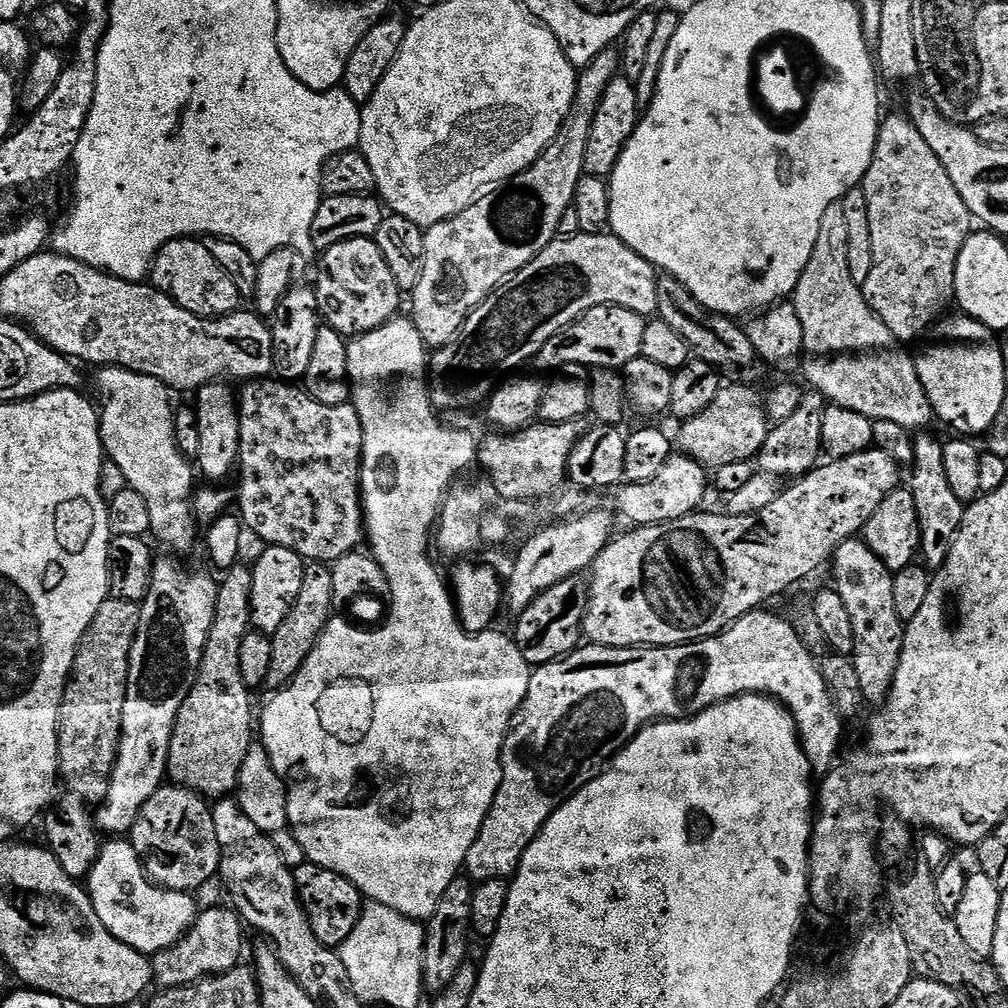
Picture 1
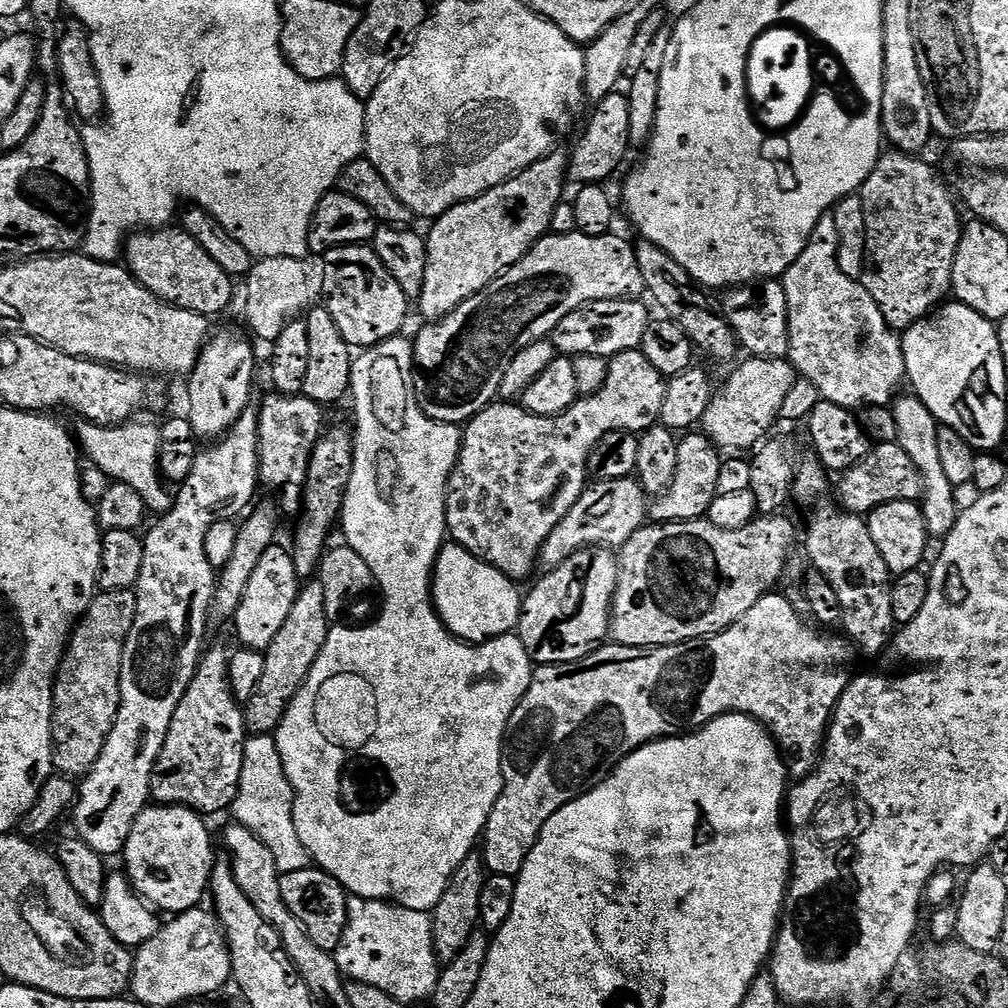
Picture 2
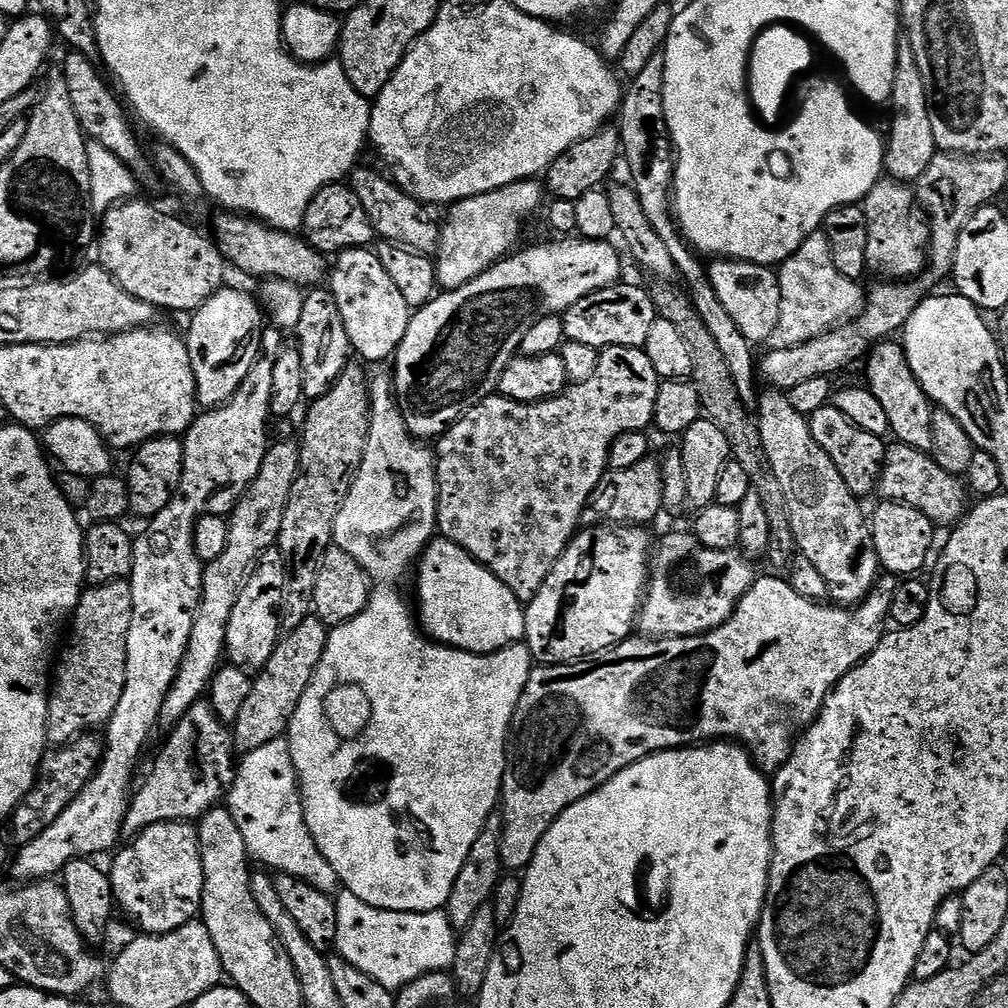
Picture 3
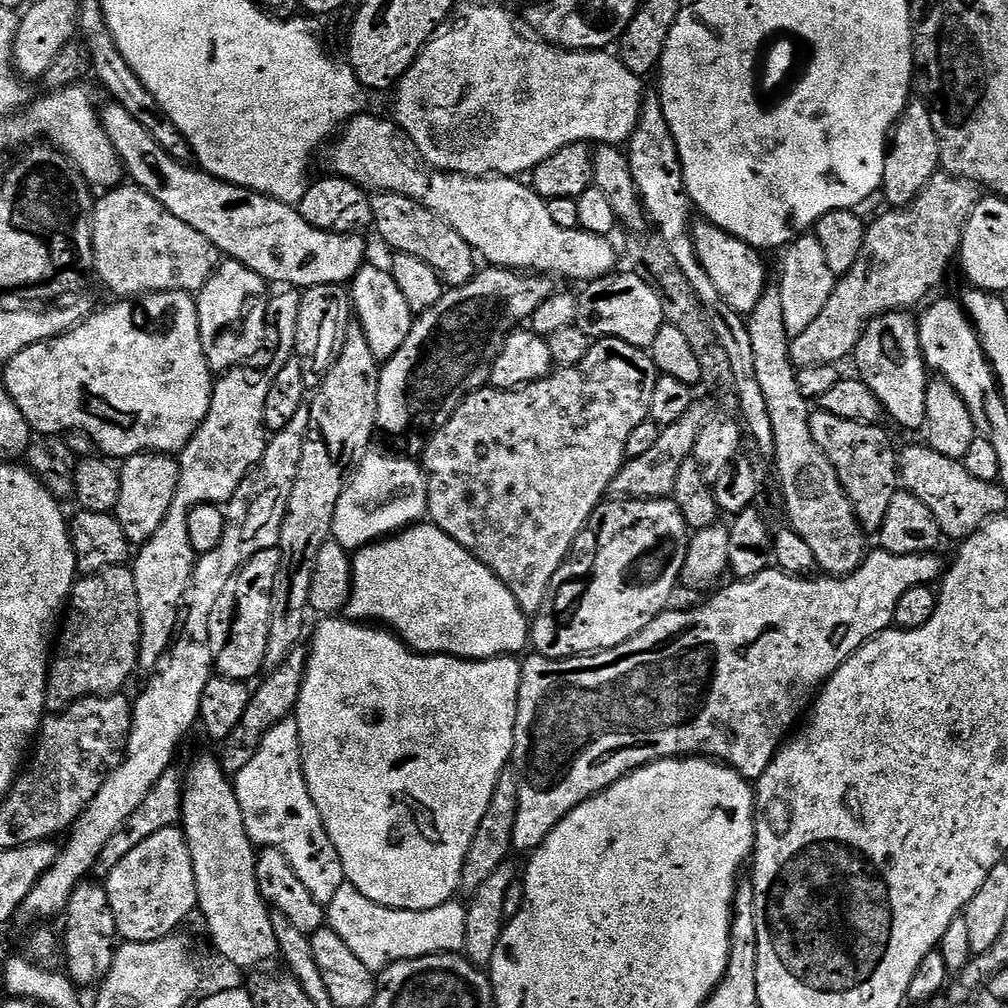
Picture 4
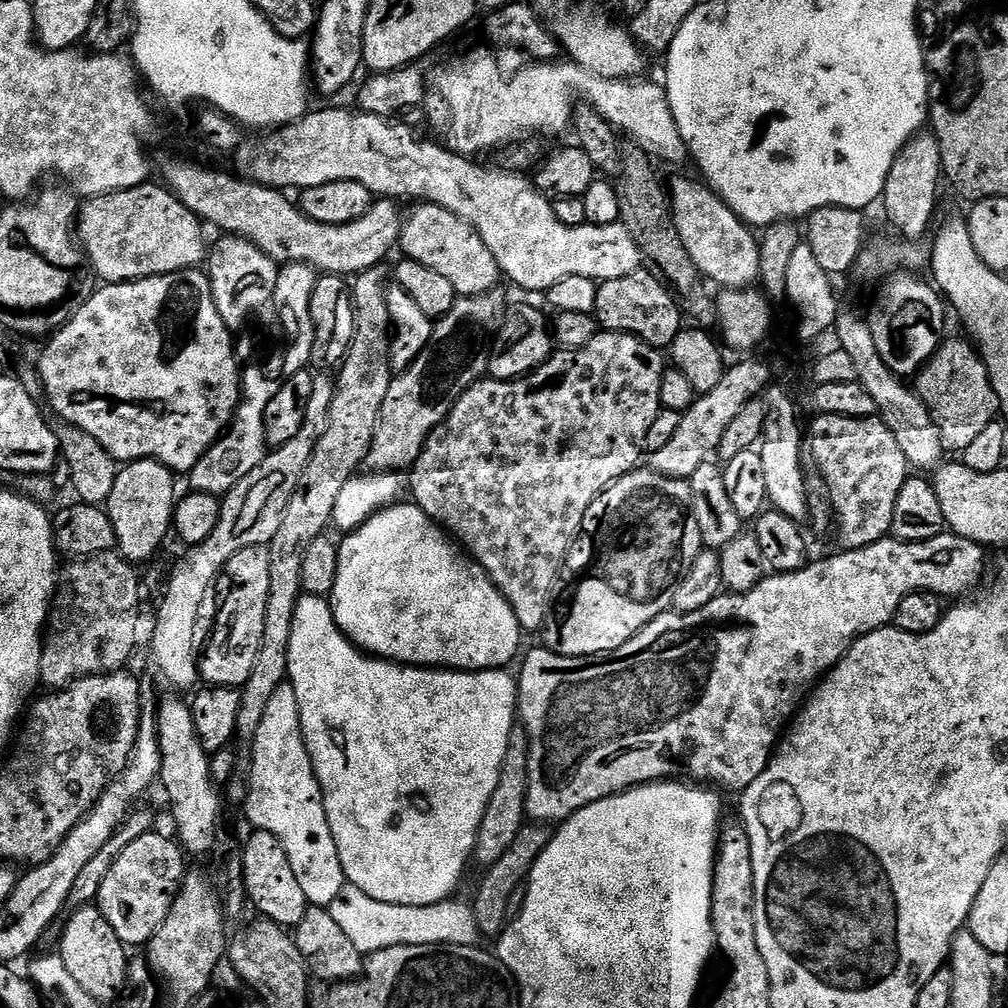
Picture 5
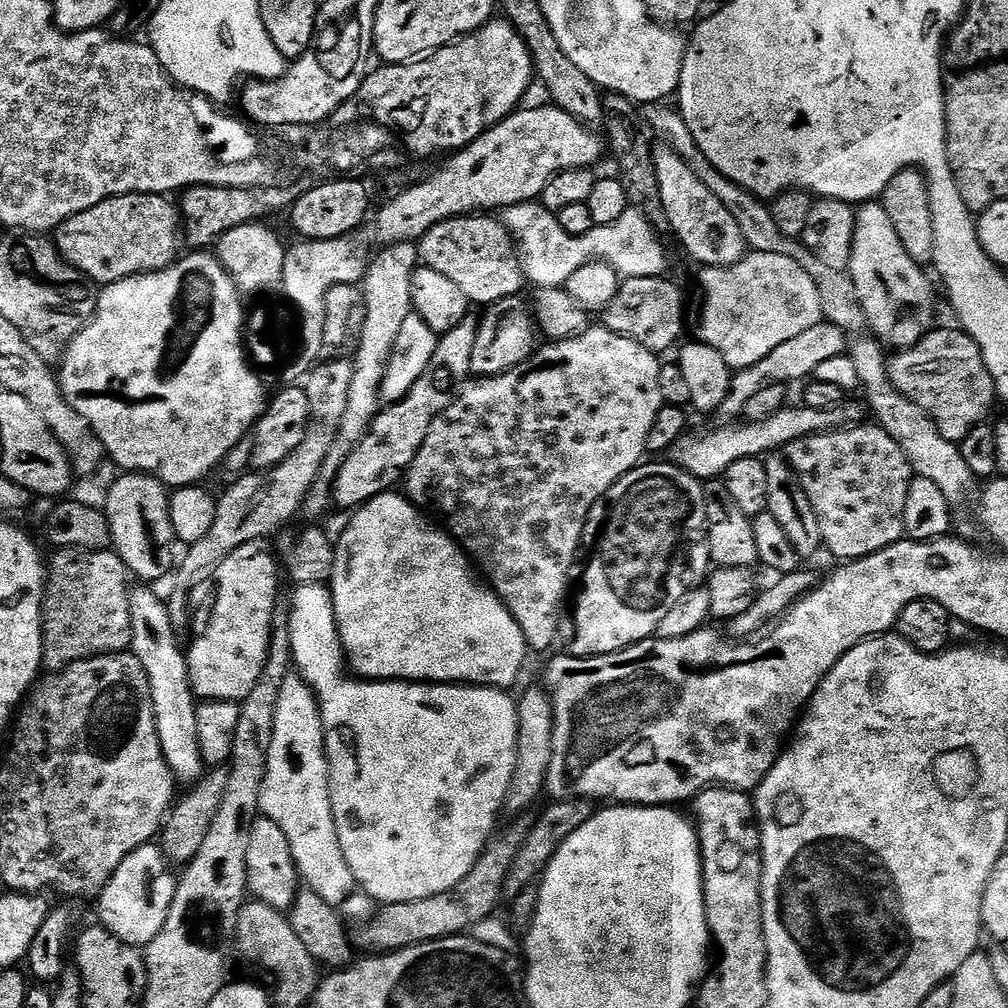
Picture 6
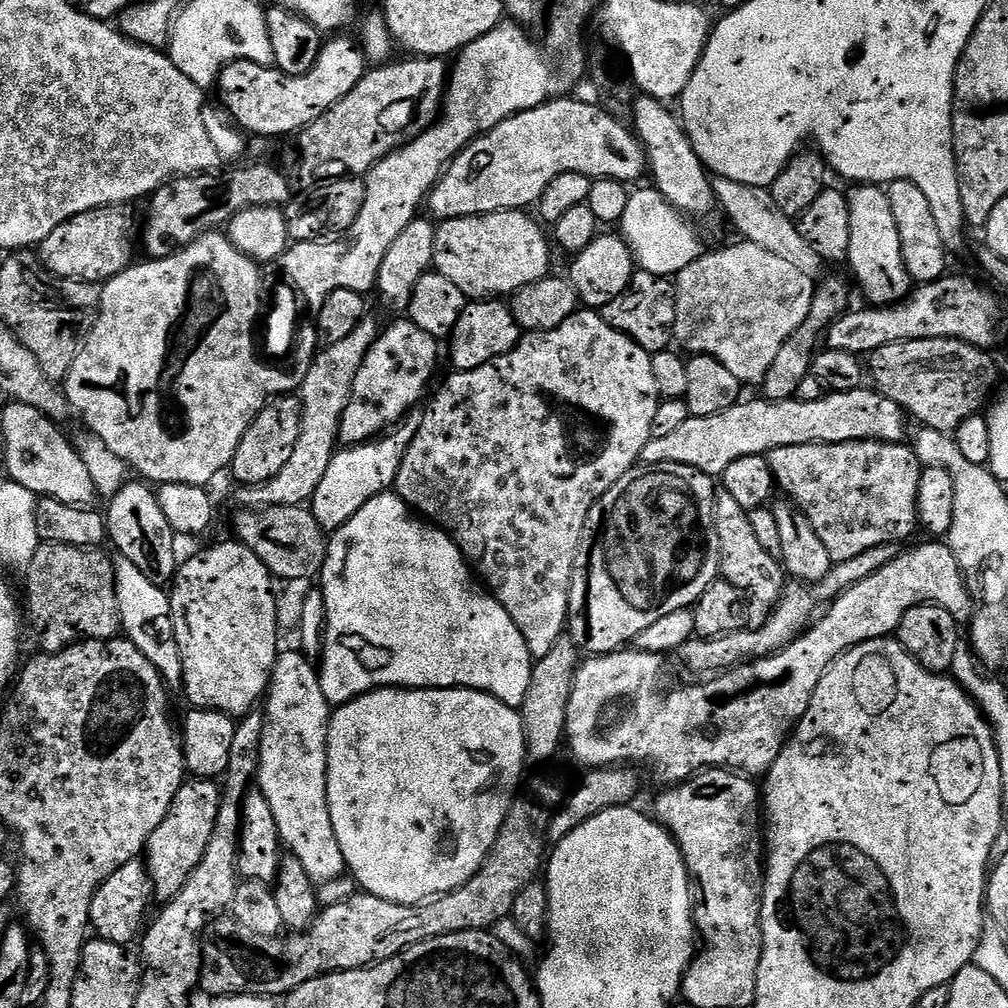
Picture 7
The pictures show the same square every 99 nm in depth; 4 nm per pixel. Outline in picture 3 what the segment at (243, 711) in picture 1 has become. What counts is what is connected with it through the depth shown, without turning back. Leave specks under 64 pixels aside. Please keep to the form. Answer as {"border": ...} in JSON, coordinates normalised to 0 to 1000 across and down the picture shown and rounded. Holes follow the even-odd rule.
{"border":[[[199,696],[188,700],[185,709],[166,727],[167,735],[155,750],[151,763],[131,787],[123,813],[122,828],[140,829],[149,819],[161,815],[194,815],[223,793],[230,781],[236,757],[234,739],[230,737],[227,719],[212,708],[209,698]]]}

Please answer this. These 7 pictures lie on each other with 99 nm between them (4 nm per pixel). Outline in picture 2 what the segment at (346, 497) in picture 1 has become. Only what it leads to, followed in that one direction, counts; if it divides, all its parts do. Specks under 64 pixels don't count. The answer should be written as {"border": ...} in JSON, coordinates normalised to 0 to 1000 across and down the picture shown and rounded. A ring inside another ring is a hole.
{"border":[[[269,391],[256,401],[256,454],[258,480],[270,488],[279,488],[276,504],[279,509],[293,513],[300,504],[302,479],[312,442],[323,428],[322,406],[301,391],[280,393]]]}

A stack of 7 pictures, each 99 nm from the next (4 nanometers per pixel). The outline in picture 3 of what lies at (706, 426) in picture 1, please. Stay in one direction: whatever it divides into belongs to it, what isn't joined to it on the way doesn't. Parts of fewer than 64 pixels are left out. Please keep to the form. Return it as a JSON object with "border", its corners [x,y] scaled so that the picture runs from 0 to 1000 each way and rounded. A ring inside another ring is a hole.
{"border":[[[869,280],[865,287],[860,287],[859,297],[855,302],[855,309],[844,319],[838,320],[836,323],[827,325],[823,329],[818,329],[816,333],[808,335],[799,341],[793,341],[787,345],[767,344],[767,349],[762,349],[752,361],[752,369],[758,377],[770,387],[781,387],[788,383],[794,382],[796,379],[802,378],[804,375],[815,375],[816,373],[828,374],[828,369],[833,369],[836,365],[847,360],[853,352],[856,354],[870,339],[880,338],[885,333],[892,330],[899,323],[899,319],[903,315],[903,312],[907,312],[907,308],[912,304],[914,298],[919,293],[919,287],[915,283],[909,282],[913,280]]]}

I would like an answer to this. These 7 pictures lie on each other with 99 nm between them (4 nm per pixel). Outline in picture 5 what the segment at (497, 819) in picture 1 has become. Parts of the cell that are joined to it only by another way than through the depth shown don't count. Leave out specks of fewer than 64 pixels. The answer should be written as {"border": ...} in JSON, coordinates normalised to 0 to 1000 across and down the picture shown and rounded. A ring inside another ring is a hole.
{"border":[[[939,526],[931,534],[923,534],[919,538],[899,538],[898,536],[891,536],[888,534],[872,536],[858,544],[833,546],[833,549],[831,549],[830,552],[821,552],[818,556],[807,555],[805,558],[799,560],[798,563],[793,563],[790,567],[775,567],[773,569],[759,570],[758,576],[752,581],[748,581],[748,585],[744,585],[743,587],[722,587],[721,589],[712,590],[704,597],[700,597],[700,601],[696,601],[696,605],[690,605],[688,607],[672,607],[670,605],[664,605],[659,607],[653,613],[646,615],[646,617],[643,618],[640,623],[637,623],[633,629],[629,629],[629,633],[625,633],[625,637],[613,641],[613,645],[598,647],[592,651],[555,651],[554,649],[544,646],[544,644],[539,641],[533,641],[533,643],[521,653],[520,660],[517,661],[516,667],[514,666],[514,710],[518,715],[520,725],[524,728],[524,783],[522,784],[523,813],[537,819],[552,819],[563,813],[564,810],[568,810],[574,802],[585,800],[589,796],[593,796],[602,790],[610,790],[612,786],[622,786],[624,782],[629,782],[637,778],[649,778],[656,774],[674,775],[678,772],[683,776],[693,776],[695,779],[709,780],[714,784],[719,784],[718,782],[731,782],[731,784],[742,782],[744,776],[748,776],[748,772],[752,772],[752,768],[756,768],[756,764],[760,764],[760,760],[766,754],[776,731],[779,729],[780,723],[783,721],[784,715],[789,711],[790,707],[794,705],[806,684],[809,683],[812,676],[820,671],[826,661],[830,659],[830,657],[832,657],[832,655],[834,655],[843,644],[845,644],[845,638],[847,638],[848,635],[854,635],[859,629],[869,627],[873,623],[882,622],[882,620],[888,616],[891,597],[895,597],[895,593],[899,593],[908,587],[925,587],[928,591],[934,593],[941,593],[940,591],[952,591],[948,593],[956,593],[959,592],[956,591],[959,587],[965,586],[964,588],[967,588],[969,586],[968,578],[971,577],[972,570],[976,567],[976,551],[978,551],[976,541],[967,540],[953,532],[947,532],[947,530]]]}

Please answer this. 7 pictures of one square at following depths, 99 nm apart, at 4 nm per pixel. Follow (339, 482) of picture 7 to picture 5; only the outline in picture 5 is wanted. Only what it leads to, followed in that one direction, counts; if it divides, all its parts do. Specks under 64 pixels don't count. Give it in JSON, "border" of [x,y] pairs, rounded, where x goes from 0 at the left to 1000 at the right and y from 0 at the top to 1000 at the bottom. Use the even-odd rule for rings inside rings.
{"border":[[[495,289],[483,290],[481,294],[457,294],[451,304],[441,313],[436,314],[428,326],[425,342],[411,355],[409,362],[403,368],[390,372],[387,387],[383,387],[383,395],[379,399],[377,414],[371,427],[369,440],[360,458],[360,463],[366,469],[391,468],[394,470],[408,465],[413,455],[419,450],[425,432],[444,414],[446,407],[458,395],[460,388],[472,380],[483,370],[484,350],[496,324],[500,322],[502,301],[495,294]]]}

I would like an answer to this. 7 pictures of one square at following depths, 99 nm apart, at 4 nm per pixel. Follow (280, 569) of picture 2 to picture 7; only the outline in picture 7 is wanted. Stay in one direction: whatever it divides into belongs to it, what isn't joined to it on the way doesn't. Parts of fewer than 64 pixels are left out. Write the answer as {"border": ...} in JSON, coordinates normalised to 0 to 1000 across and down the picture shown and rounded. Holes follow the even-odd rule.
{"border":[[[230,534],[188,553],[176,563],[169,583],[171,616],[181,649],[181,687],[187,689],[190,702],[207,702],[231,712],[241,712],[263,693],[276,650],[274,591],[270,588],[270,579],[272,572],[260,554]]]}

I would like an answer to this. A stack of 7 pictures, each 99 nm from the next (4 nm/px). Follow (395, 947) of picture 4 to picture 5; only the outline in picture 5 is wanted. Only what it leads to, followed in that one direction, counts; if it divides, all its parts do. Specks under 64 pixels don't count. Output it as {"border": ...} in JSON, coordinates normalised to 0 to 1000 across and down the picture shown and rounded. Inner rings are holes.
{"border":[[[342,875],[339,884],[327,895],[325,906],[331,915],[342,927],[347,930],[347,935],[355,938],[358,946],[368,946],[375,942],[383,942],[387,938],[431,938],[432,937],[449,937],[450,938],[466,938],[477,932],[475,923],[472,922],[472,912],[468,906],[467,896],[445,891],[438,893],[436,897],[427,899],[395,899],[387,895],[375,895],[375,891],[367,891],[355,879]]]}

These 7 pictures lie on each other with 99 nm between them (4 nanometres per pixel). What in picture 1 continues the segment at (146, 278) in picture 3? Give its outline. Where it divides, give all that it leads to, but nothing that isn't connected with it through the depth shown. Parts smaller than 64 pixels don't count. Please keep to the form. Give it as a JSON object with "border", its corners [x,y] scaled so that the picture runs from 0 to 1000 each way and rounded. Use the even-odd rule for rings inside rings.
{"border":[[[198,236],[170,238],[159,246],[159,251],[151,259],[149,278],[154,285],[163,290],[181,308],[188,308],[188,312],[203,315],[227,313],[239,305],[240,295],[232,284],[232,279],[212,260],[205,241]]]}

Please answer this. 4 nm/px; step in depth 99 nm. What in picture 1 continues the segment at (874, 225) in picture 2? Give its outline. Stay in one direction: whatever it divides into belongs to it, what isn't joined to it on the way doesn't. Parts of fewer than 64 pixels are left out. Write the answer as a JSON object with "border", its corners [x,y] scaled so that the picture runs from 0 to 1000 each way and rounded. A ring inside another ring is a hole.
{"border":[[[895,113],[878,114],[874,118],[867,157],[863,161],[863,169],[859,169],[855,186],[859,192],[859,212],[863,216],[863,241],[867,248],[867,264],[863,268],[863,276],[859,276],[855,284],[857,295],[863,308],[867,308],[888,337],[909,337],[941,309],[940,305],[945,305],[950,252],[958,236],[966,229],[966,216],[958,200],[954,200],[954,192],[946,188],[946,181],[942,181],[942,173],[938,173],[938,165],[931,161],[931,153],[919,145],[919,137],[915,137],[904,119]]]}

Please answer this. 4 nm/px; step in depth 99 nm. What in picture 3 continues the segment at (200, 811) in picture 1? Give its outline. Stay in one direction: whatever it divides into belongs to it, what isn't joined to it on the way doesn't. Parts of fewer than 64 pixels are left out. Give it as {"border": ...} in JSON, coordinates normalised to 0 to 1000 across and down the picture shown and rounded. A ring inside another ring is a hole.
{"border":[[[161,815],[157,819],[149,819],[140,829],[125,837],[114,846],[115,854],[109,860],[111,892],[117,898],[118,904],[120,901],[139,920],[140,926],[149,929],[160,929],[191,916],[198,904],[202,878],[200,847],[194,833],[194,821],[187,815]]]}

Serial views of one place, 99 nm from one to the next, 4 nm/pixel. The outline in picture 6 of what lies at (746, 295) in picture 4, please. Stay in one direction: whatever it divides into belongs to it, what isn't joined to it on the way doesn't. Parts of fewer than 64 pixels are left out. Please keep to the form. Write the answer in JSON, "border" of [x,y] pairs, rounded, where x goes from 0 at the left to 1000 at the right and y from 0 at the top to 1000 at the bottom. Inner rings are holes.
{"border":[[[652,142],[647,148],[647,156],[649,173],[653,173],[653,192],[657,196],[666,233],[671,233],[675,237],[676,244],[698,266],[719,266],[731,262],[740,252],[740,243],[736,236],[736,228],[732,220],[728,220],[724,208],[720,208],[720,204],[716,204],[716,200],[712,200],[712,196],[704,192],[704,188],[697,183],[696,177],[692,177],[692,173],[688,173],[688,169],[685,169],[685,165],[681,165],[679,158],[662,143]]]}

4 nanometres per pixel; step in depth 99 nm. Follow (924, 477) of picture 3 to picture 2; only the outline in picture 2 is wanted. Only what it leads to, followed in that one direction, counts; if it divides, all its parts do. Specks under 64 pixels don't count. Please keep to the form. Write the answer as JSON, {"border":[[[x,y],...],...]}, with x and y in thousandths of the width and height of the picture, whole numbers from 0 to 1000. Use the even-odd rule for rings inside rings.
{"border":[[[869,440],[860,454],[836,469],[831,476],[831,496],[843,508],[860,510],[879,498],[912,497],[917,491],[915,470],[893,440]]]}

